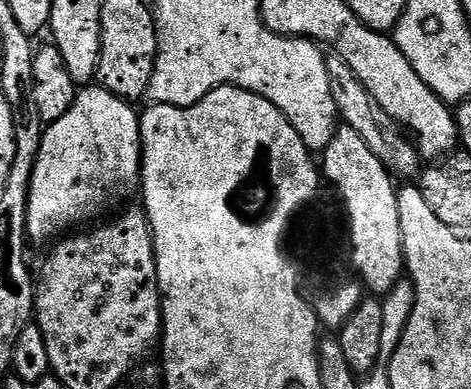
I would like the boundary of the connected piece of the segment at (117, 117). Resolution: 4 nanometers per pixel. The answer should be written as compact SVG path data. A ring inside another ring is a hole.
M84 87L77 92L76 101L70 111L66 111L62 119L51 122L45 128L28 200L28 236L33 242L51 242L57 235L65 232L63 229L67 225L76 225L79 221L90 220L91 217L100 217L104 209L114 208L119 201L126 200L135 189L137 192L141 188L140 113L132 109L135 108L129 102L115 97L109 89Z

